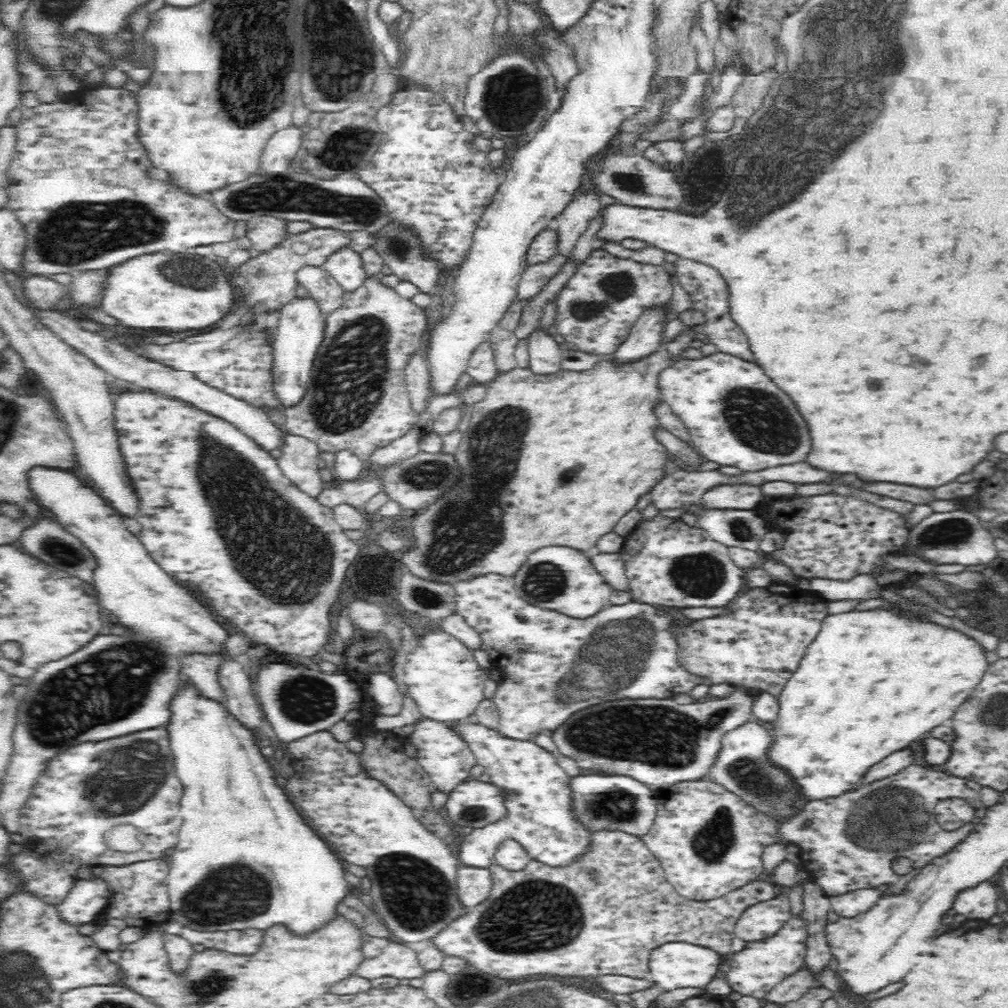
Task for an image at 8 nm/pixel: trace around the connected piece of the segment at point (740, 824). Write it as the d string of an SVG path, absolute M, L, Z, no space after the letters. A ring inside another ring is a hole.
M680 780L680 782L670 784L666 790L662 790L662 792L656 796L656 816L654 816L652 826L648 828L648 834L644 834L642 840L646 843L646 846L650 848L650 852L656 856L658 862L662 864L666 881L670 884L670 887L674 888L678 895L683 896L686 900L705 901L725 895L728 891L741 888L745 886L746 883L760 880L762 875L759 856L762 852L762 848L767 844L772 844L780 840L780 838L776 830L776 822L774 822L766 812L758 810L756 806L750 806L744 798L740 798L740 796L734 794L734 792L730 792L724 785L718 784L718 782L713 780Z

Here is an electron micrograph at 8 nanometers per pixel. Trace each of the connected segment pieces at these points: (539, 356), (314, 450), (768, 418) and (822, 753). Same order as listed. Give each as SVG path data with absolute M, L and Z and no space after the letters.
M544 330L528 336L527 369L532 374L551 375L561 370L564 348Z
M286 432L275 449L278 456L273 459L282 476L302 492L315 497L324 485L320 479L320 450L317 444Z
M714 352L700 358L680 357L673 365L661 368L656 376L658 396L670 408L670 412L682 422L685 443L700 456L702 462L714 462L718 466L734 466L742 473L760 472L800 462L800 456L808 450L808 436L804 436L804 422L796 416L792 402L780 392L753 361L732 353Z
M876 610L826 615L826 618L822 619L816 638L806 646L796 668L784 681L781 689L777 692L778 696L775 696L778 702L778 712L776 712L774 720L766 722L768 734L770 734L770 744L764 750L764 758L768 760L770 766L782 770L784 776L788 778L788 782L798 788L798 790L792 790L798 796L798 800L822 800L822 798L838 796L838 794L846 792L848 788L854 788L858 782L862 782L866 772L876 762L880 762L884 756L926 736L928 730L940 726L946 718L952 718L952 714L962 704L968 690L974 689L976 680L980 680L980 676L984 674L984 670L988 666L987 661L984 660L985 656L978 652L980 652L978 644L974 644L966 636L958 636L958 632L942 630L936 624L924 624L924 628L912 628L912 624L900 624L900 620L892 620L892 616L888 616L886 612L876 612Z

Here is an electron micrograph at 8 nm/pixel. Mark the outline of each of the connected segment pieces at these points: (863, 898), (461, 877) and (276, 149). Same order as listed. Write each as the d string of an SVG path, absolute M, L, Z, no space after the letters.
M860 888L831 896L829 903L837 915L856 916L876 904L880 897L880 892L876 892L876 889Z
M460 866L457 872L458 896L464 905L474 907L489 897L493 886L490 868Z
M294 126L276 131L264 145L259 169L266 175L284 172L299 149L301 132Z

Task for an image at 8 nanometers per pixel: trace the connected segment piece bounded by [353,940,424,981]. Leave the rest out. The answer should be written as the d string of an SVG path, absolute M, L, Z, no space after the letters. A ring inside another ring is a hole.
M391 941L374 958L365 958L354 970L353 975L371 981L373 978L418 978L424 972L415 957L415 951L404 943Z

